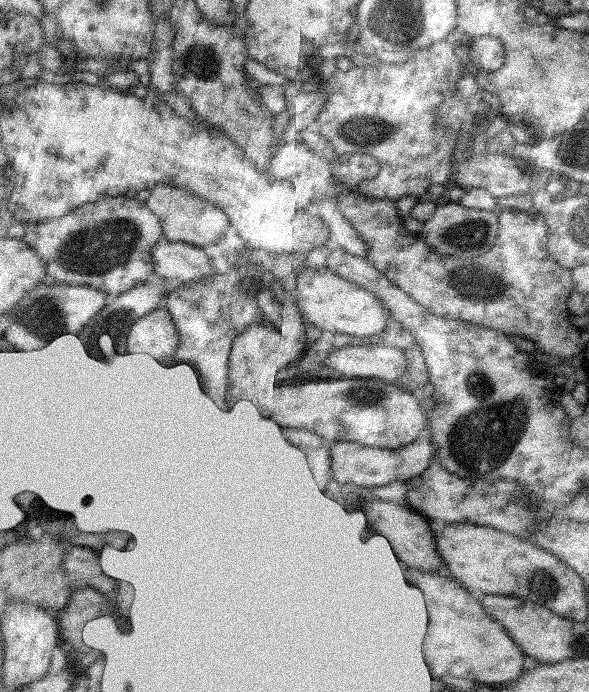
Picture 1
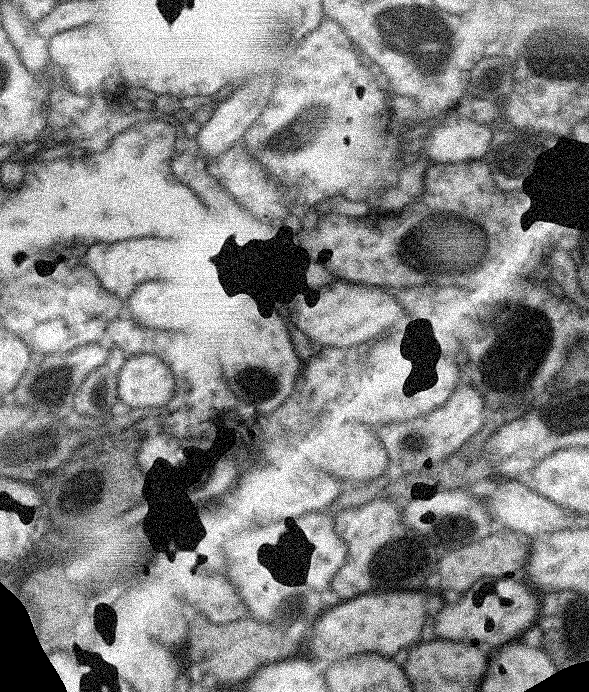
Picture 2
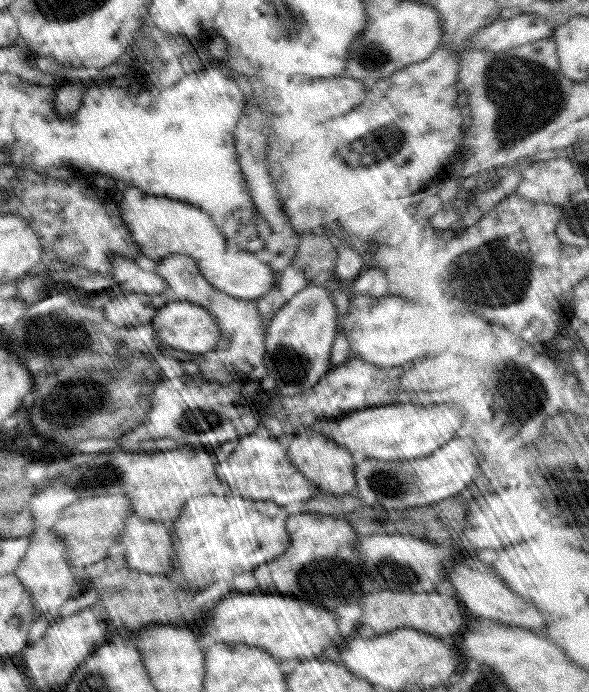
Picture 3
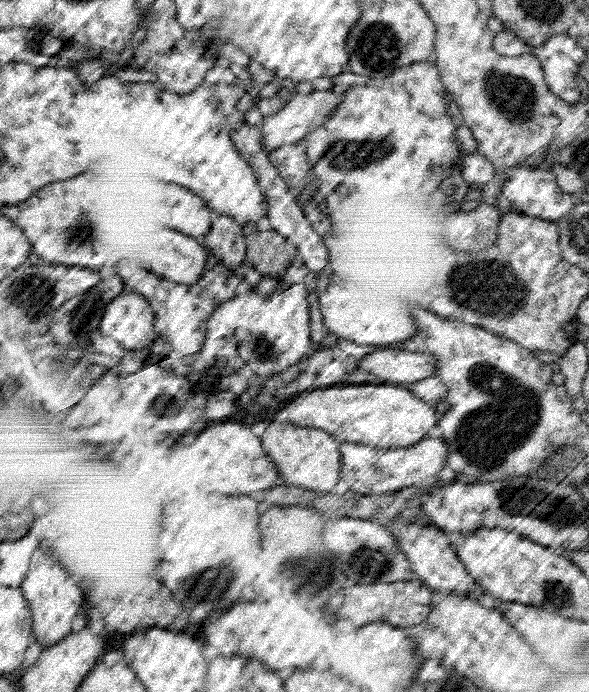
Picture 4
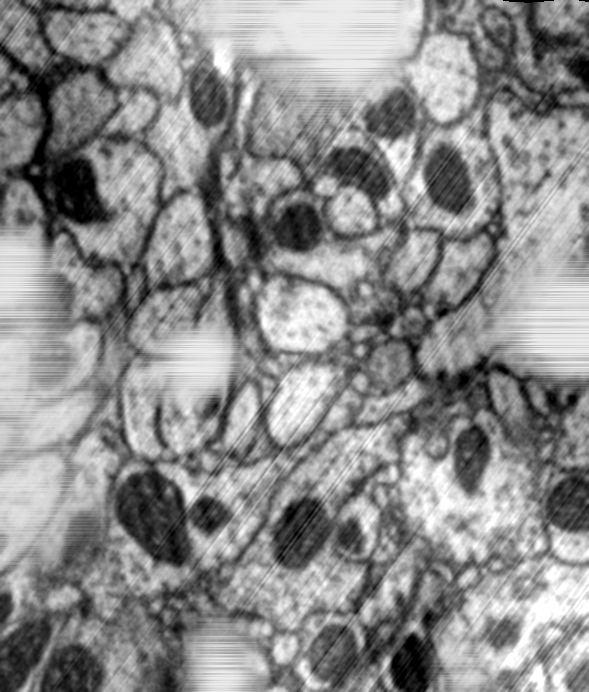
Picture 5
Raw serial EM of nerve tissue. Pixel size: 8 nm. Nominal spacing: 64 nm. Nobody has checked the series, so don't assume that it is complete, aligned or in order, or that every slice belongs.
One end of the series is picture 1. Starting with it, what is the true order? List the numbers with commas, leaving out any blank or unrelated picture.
1, 5, 4, 2, 3

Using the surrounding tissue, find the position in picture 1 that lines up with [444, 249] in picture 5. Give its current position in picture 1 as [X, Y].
[171, 239]

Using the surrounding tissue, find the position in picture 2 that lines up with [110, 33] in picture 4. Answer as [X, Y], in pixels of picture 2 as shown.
[18, 120]

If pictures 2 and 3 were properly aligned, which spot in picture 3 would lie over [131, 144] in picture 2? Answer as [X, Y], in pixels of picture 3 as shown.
[199, 92]

